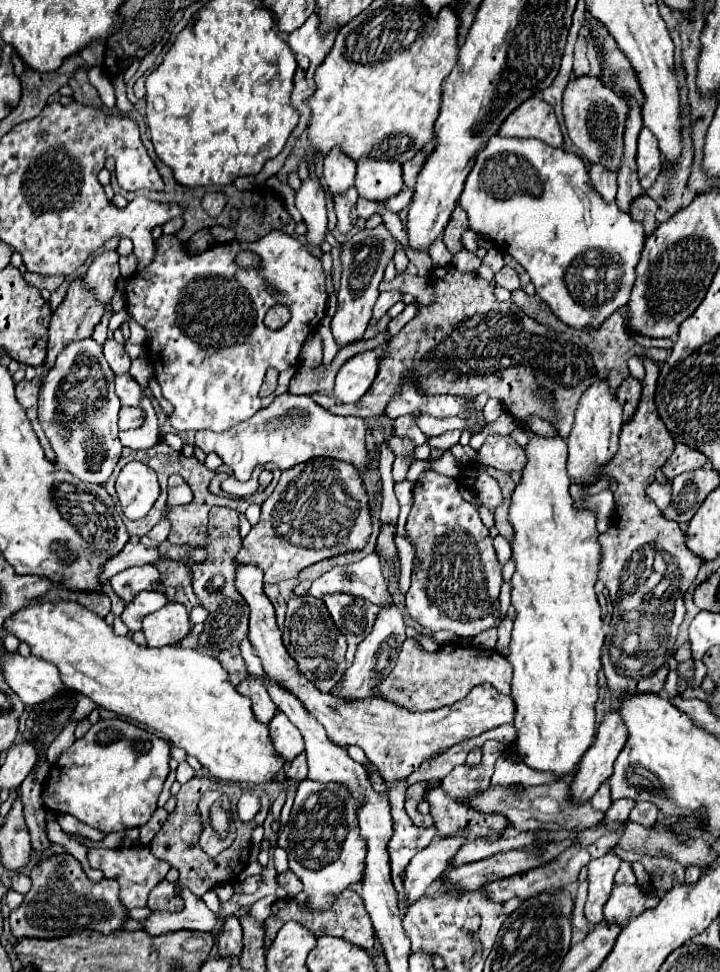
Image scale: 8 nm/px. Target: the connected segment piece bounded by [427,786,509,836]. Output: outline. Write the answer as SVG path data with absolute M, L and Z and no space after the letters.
M433 786L427 792L427 800L431 802L431 816L435 820L435 828L439 836L455 834L457 830L477 832L477 834L499 834L509 826L509 820L503 814L481 814L467 804L455 802L445 796L441 786Z

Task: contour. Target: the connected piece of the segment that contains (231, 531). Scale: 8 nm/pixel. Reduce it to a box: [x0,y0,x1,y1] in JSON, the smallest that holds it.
[159,506,249,656]

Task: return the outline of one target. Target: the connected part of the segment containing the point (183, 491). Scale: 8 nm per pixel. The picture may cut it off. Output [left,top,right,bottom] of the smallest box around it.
[168,476,193,506]

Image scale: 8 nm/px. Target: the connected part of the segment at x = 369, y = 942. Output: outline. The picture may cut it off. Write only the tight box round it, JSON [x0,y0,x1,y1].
[309,890,373,950]

